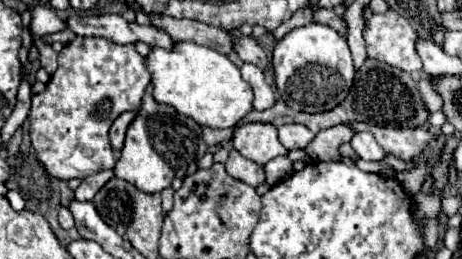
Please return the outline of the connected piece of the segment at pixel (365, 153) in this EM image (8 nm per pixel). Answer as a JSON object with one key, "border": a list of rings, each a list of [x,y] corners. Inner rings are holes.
{"border":[[[368,131],[356,133],[356,135],[352,137],[350,145],[352,145],[352,149],[354,149],[364,161],[380,161],[380,159],[384,159],[384,155],[386,155],[386,153],[382,151],[382,147],[378,147],[378,141],[374,139],[374,135],[370,135]]]}

